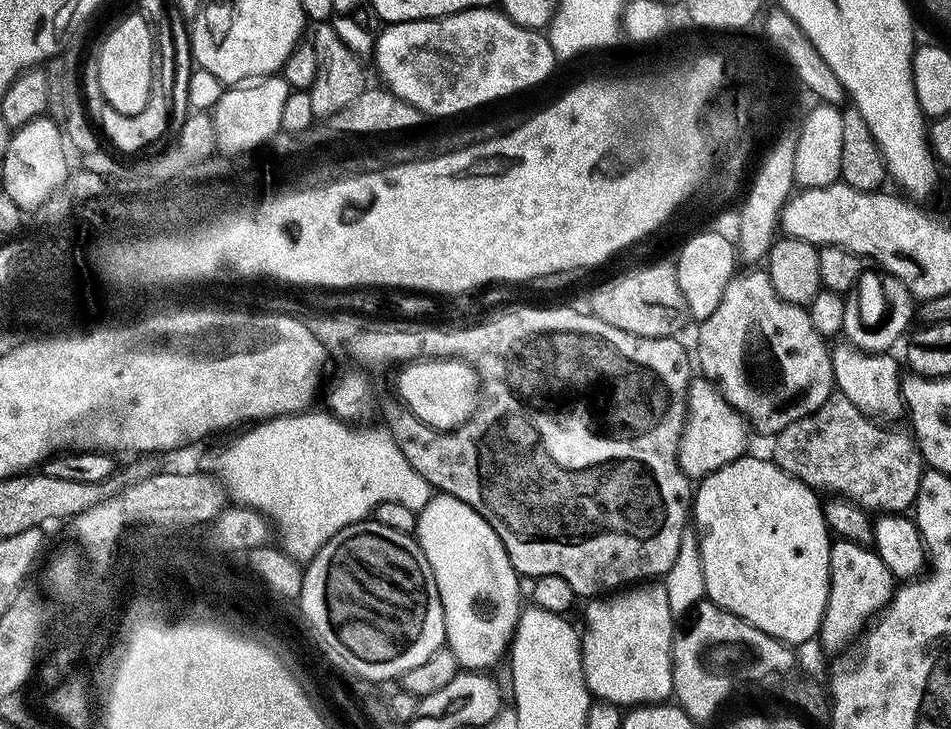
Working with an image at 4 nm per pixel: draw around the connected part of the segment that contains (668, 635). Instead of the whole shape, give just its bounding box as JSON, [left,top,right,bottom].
[582,582,674,706]

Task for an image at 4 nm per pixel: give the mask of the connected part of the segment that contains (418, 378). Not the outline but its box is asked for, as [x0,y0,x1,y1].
[396,360,482,432]

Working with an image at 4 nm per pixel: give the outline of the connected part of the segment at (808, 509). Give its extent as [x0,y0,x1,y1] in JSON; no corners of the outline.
[690,454,833,646]

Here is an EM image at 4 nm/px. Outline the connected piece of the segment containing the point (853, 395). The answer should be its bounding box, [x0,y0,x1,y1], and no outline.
[831,342,906,422]

